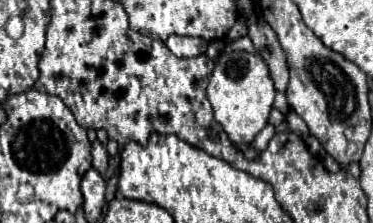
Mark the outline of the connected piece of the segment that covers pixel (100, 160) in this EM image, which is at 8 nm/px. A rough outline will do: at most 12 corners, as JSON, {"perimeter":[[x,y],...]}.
{"perimeter":[[99,139],[93,141],[93,165],[107,171],[107,149]]}

